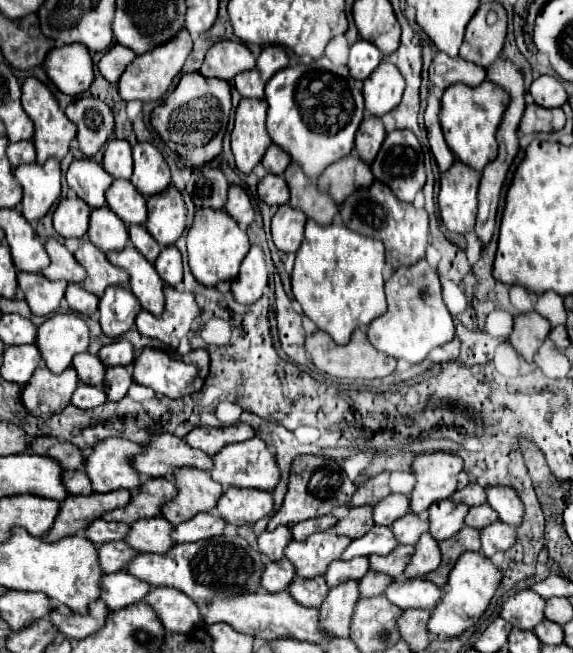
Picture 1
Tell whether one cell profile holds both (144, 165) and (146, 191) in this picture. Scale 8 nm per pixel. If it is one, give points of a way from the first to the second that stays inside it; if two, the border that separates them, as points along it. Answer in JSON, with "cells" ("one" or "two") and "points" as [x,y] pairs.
{"cells":"one","points":[[144,178]]}

